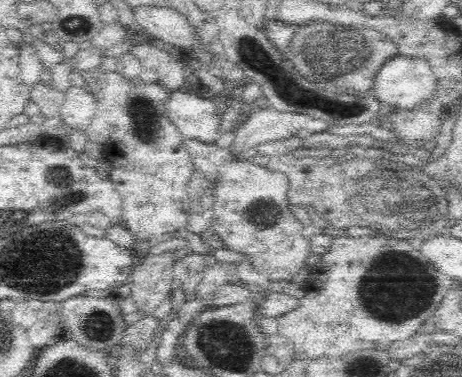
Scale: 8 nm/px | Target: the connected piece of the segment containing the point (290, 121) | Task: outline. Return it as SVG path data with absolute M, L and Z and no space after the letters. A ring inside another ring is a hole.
M268 106L250 113L240 125L230 149L238 158L260 144L286 140L301 130L311 134L327 132L330 123L302 113L280 112Z

